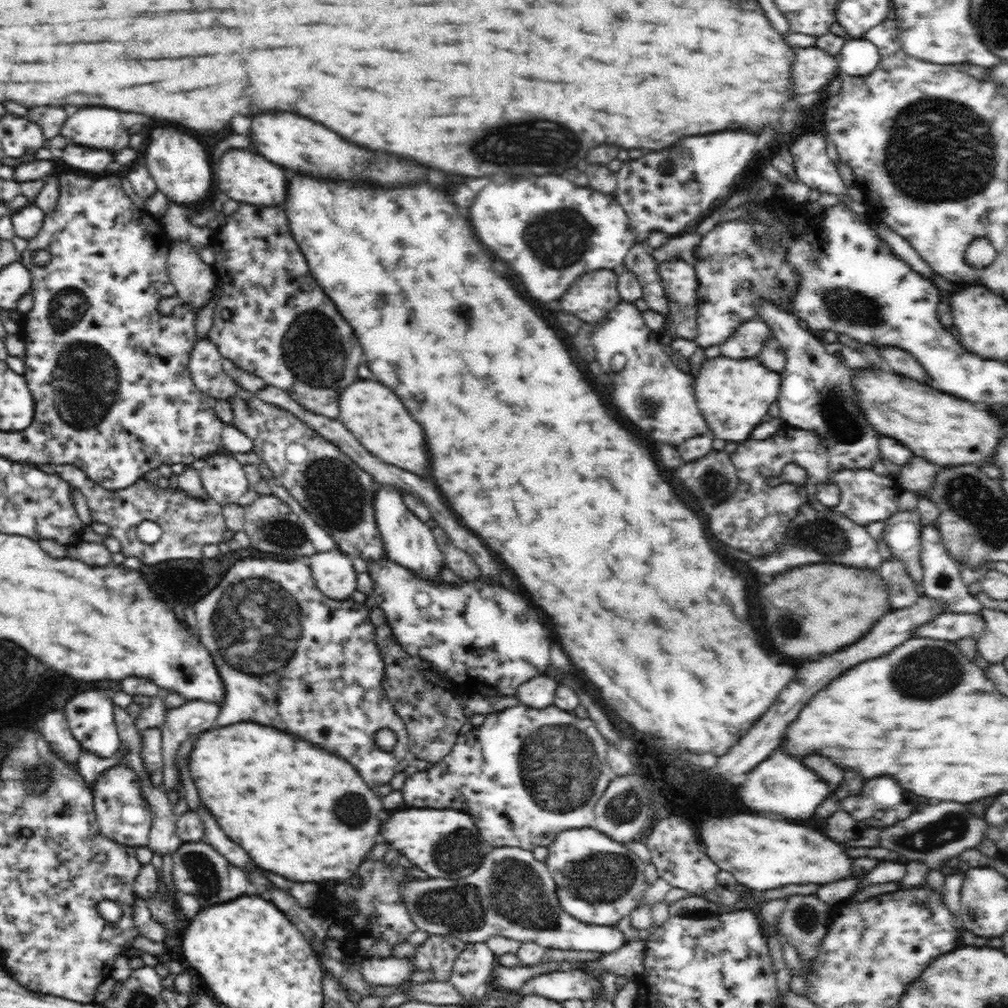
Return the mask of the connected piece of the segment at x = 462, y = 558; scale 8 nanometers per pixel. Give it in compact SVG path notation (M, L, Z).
M436 528L432 532L439 550L444 555L446 566L460 578L478 578L480 569L477 563L473 561L473 558L457 546L454 546L453 542L448 538L448 534L442 528Z

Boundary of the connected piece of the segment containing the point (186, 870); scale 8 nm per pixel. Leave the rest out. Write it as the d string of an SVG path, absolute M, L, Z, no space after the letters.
M184 842L172 854L173 876L178 894L190 894L196 897L200 908L210 906L210 902L228 902L228 900L248 895L250 878L242 870L234 868L233 864L226 862L212 846L202 842Z

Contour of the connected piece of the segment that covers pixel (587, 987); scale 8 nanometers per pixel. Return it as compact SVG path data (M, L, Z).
M572 969L534 976L521 986L524 995L538 995L556 1002L592 1000L596 994L603 994L603 984L596 977Z

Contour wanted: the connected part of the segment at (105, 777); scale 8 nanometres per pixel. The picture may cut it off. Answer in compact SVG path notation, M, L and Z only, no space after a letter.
M115 765L99 776L94 784L92 796L101 834L124 844L124 846L145 846L151 829L150 806L141 792L141 781L128 766Z

